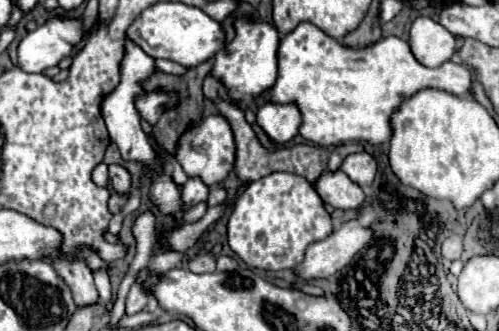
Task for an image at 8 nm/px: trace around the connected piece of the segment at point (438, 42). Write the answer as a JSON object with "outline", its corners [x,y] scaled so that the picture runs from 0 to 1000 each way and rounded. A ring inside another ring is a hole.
{"outline":[[[840,48],[824,79],[820,133],[828,169],[848,199],[884,199],[888,187],[904,181],[912,163],[912,109],[896,97],[880,66]]]}

